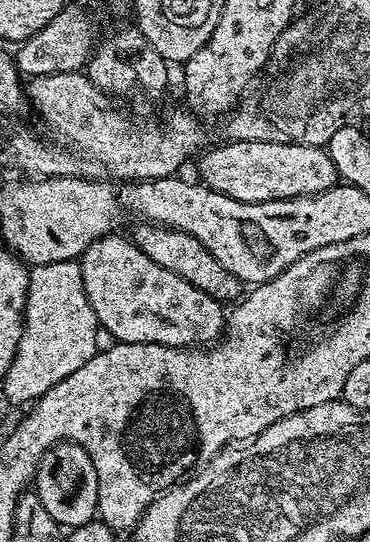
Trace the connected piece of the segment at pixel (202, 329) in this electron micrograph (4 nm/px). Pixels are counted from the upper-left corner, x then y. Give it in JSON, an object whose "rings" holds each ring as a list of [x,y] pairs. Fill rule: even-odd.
{"rings":[[[111,232],[98,238],[83,252],[82,265],[84,292],[98,317],[99,327],[111,334],[111,339],[119,342],[151,342],[165,346],[185,346],[198,348],[203,344],[214,344],[224,333],[224,306],[218,299],[208,296],[188,280],[168,272],[156,260],[152,260],[129,237],[121,238],[121,233]]]}

